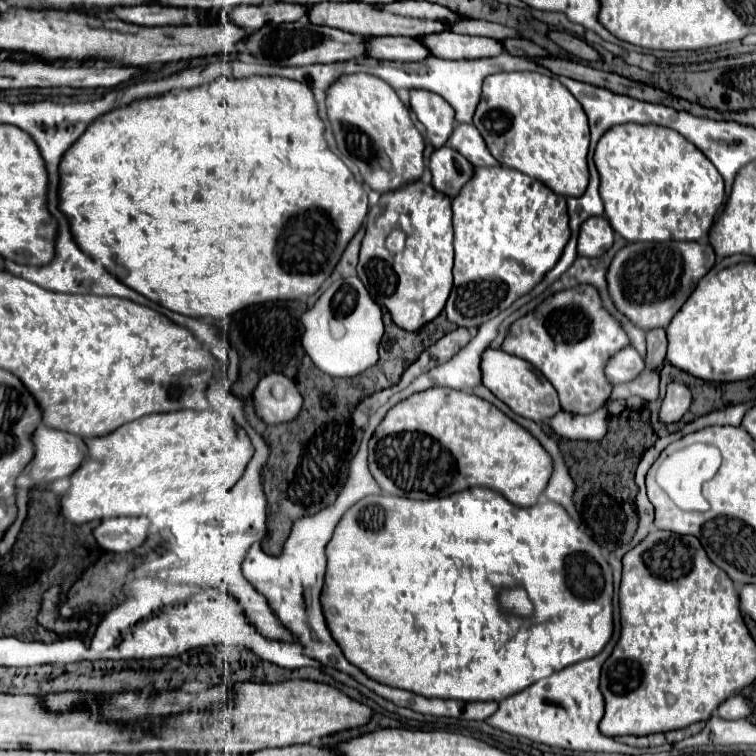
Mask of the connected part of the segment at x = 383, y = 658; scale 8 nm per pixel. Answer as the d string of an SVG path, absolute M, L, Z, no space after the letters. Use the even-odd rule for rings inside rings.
M471 488L465 492L451 494L447 498L431 500L409 500L399 496L367 496L355 506L351 506L335 528L331 542L327 544L327 576L321 594L323 612L335 642L341 646L345 658L361 668L369 678L389 684L393 688L403 688L427 698L453 698L453 700L503 700L523 688L535 684L541 678L559 672L575 662L597 656L613 634L613 572L609 562L603 558L601 548L593 538L589 538L567 514L567 510L551 500L541 500L531 508L519 508L511 504L505 496L495 494L489 488ZM523 586L535 606L533 618L527 622L511 614L503 614L497 602L497 592Z

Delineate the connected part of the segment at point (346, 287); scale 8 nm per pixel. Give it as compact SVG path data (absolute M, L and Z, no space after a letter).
M357 276L335 280L321 294L315 306L301 316L301 320L305 326L301 344L313 364L325 374L351 378L365 372L379 360L379 344L385 334L381 308L373 302L367 288Z

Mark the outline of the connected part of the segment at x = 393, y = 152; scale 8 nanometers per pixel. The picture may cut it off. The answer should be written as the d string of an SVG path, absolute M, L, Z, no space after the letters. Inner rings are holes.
M371 74L341 76L327 92L327 116L341 156L355 162L363 176L363 190L371 186L385 194L421 178L425 170L423 136L415 128L407 106L381 78ZM383 156L387 156L387 168L381 164Z

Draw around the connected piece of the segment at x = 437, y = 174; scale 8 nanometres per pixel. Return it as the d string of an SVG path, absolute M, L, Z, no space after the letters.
M449 144L437 148L431 154L429 170L433 174L433 188L447 194L449 198L455 198L475 174L475 166Z

